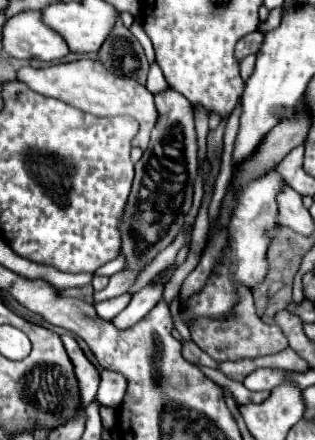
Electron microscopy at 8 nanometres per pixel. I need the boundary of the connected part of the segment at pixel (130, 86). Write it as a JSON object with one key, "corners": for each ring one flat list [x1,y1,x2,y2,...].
{"corners":[[78,59,72,63,60,63,60,65,50,65,42,69,34,67,22,67,16,75,20,81,24,81,32,91,44,95,44,97,54,97,60,99,80,111,92,113,96,117,112,117,112,115,128,115,134,117,140,123,134,147,148,149,148,139,150,131,158,119,158,109,154,105,154,95,134,79,126,77,116,77,110,73,100,61,92,59]]}

